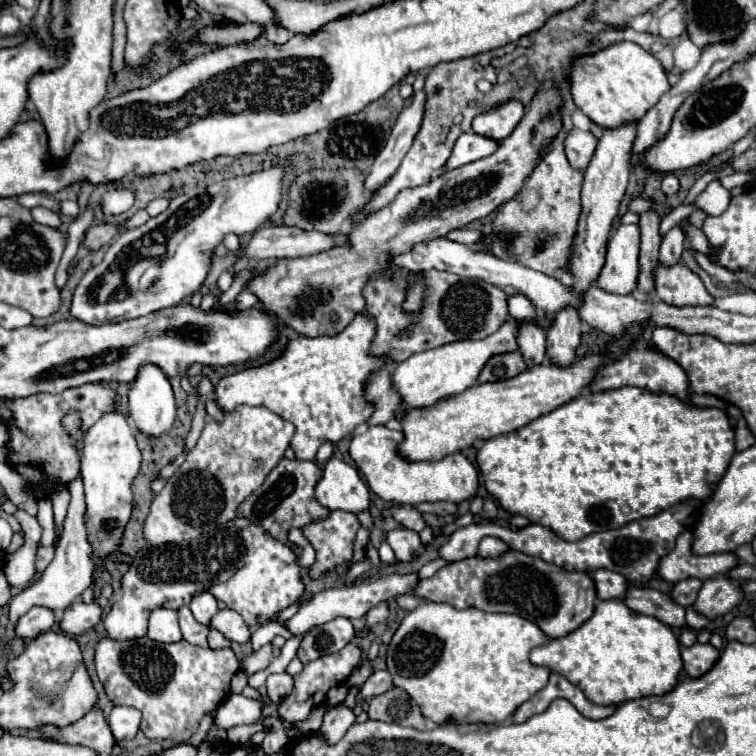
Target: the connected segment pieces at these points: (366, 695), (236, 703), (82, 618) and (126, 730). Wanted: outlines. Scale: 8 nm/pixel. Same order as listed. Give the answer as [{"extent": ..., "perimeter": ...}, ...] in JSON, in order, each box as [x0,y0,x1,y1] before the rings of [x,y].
[{"extent":[357,671,393,705],"perimeter":[[[375,671],[367,683],[363,683],[363,687],[357,693],[357,705],[361,705],[363,701],[371,701],[377,695],[383,695],[387,689],[393,687],[391,675],[387,671]]]},{"extent":[213,695,269,729],"perimeter":[[[229,695],[217,709],[213,717],[213,725],[217,729],[231,729],[235,725],[247,725],[257,719],[261,719],[261,709],[269,703],[269,699],[263,695],[259,701],[247,699],[243,695]]]},{"extent":[61,599,103,635],"perimeter":[[[93,599],[91,603],[75,601],[61,619],[61,629],[69,635],[79,635],[91,627],[95,627],[103,617],[103,607]]]},{"extent":[109,705,141,743],"perimeter":[[[115,705],[109,715],[109,727],[117,743],[133,739],[139,731],[139,723],[141,723],[141,713],[133,707]]]}]

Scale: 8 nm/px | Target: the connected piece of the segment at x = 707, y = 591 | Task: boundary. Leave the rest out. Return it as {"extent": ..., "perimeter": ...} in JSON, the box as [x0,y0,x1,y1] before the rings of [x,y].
{"extent":[693,575,743,619],"perimeter":[[[719,575],[703,583],[693,609],[707,619],[715,619],[733,609],[741,601],[741,597],[743,593],[739,591],[739,587],[735,587],[729,577]]]}

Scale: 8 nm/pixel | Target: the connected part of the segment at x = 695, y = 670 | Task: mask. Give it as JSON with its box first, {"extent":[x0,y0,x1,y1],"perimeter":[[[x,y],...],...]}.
{"extent":[681,643,719,677],"perimeter":[[[695,643],[693,647],[683,649],[681,657],[683,657],[683,669],[687,671],[687,675],[701,677],[703,673],[707,673],[713,667],[713,663],[719,657],[719,651],[715,647],[711,647],[709,643],[707,645]]]}

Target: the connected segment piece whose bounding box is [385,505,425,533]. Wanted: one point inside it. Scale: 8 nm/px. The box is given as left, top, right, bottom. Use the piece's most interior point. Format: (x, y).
(411, 519)

